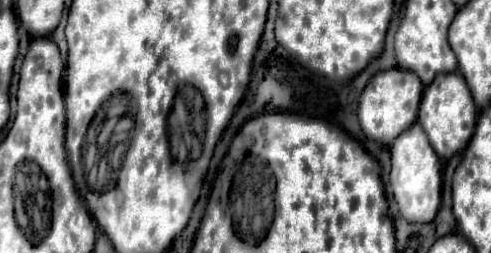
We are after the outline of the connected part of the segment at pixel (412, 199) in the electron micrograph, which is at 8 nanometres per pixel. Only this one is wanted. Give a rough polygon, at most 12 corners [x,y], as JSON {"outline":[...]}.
{"outline":[[415,123],[391,147],[391,187],[407,223],[431,223],[441,163]]}

